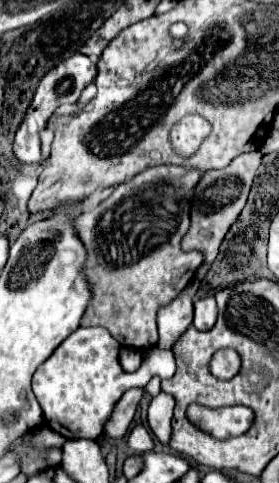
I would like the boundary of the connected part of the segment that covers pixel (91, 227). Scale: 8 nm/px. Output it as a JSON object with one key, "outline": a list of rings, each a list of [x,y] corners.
{"outline":[[[183,166],[147,168],[119,184],[97,208],[73,220],[75,234],[87,248],[87,264],[83,272],[87,272],[87,282],[91,284],[91,304],[81,318],[81,326],[103,326],[121,346],[127,348],[153,348],[157,344],[157,310],[179,296],[203,262],[201,252],[183,252],[179,246],[181,238],[189,230],[189,202],[201,174],[201,170]]]}

